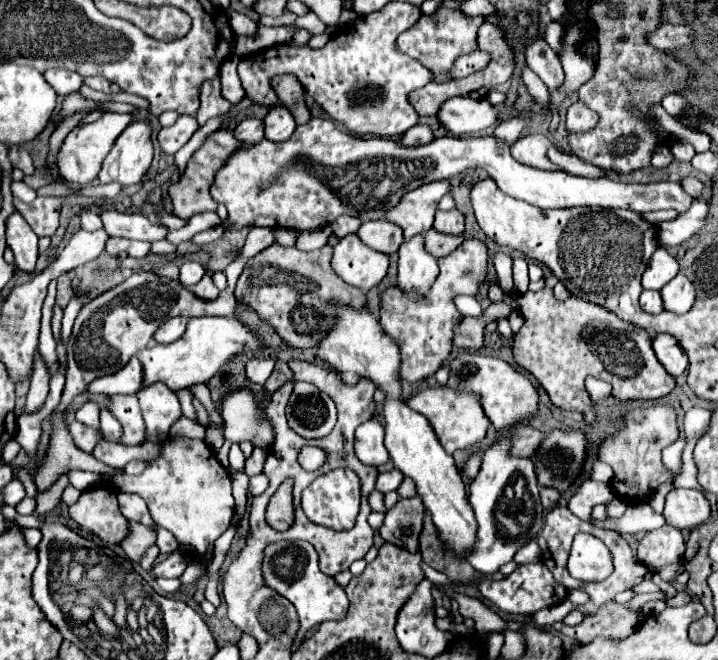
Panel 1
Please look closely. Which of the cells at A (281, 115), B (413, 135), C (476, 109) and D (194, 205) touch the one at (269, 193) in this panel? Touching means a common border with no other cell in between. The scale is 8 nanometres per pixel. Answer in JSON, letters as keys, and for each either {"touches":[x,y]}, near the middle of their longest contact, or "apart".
{"A":{"touches":[283,140]},"B":{"touches":[415,145]},"C":{"touches":[465,135]},"D":{"touches":[218,169]}}

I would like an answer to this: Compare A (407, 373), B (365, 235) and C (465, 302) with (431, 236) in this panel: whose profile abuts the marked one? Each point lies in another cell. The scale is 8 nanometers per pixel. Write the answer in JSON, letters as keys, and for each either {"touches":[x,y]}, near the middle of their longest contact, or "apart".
{"A":{"touches":[452,251]},"B":"apart","C":"apart"}

